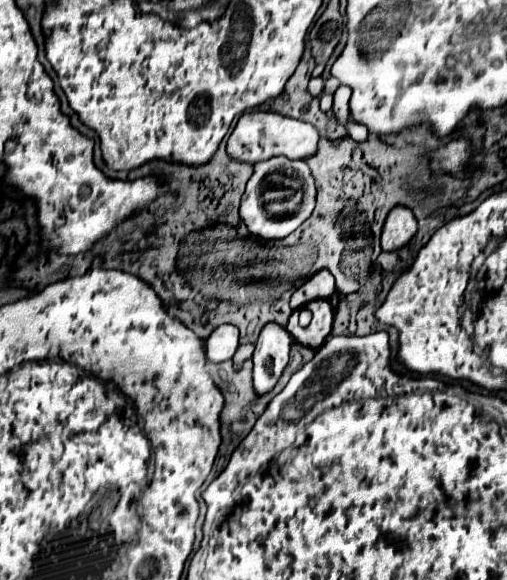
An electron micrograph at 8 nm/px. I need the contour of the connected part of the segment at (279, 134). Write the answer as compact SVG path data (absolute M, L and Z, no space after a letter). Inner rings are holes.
M251 109L239 117L233 133L229 135L227 153L235 161L249 163L249 165L267 161L269 157L275 157L275 155L285 155L289 159L307 159L317 151L317 139L319 139L317 129L305 121L285 117L275 111Z

